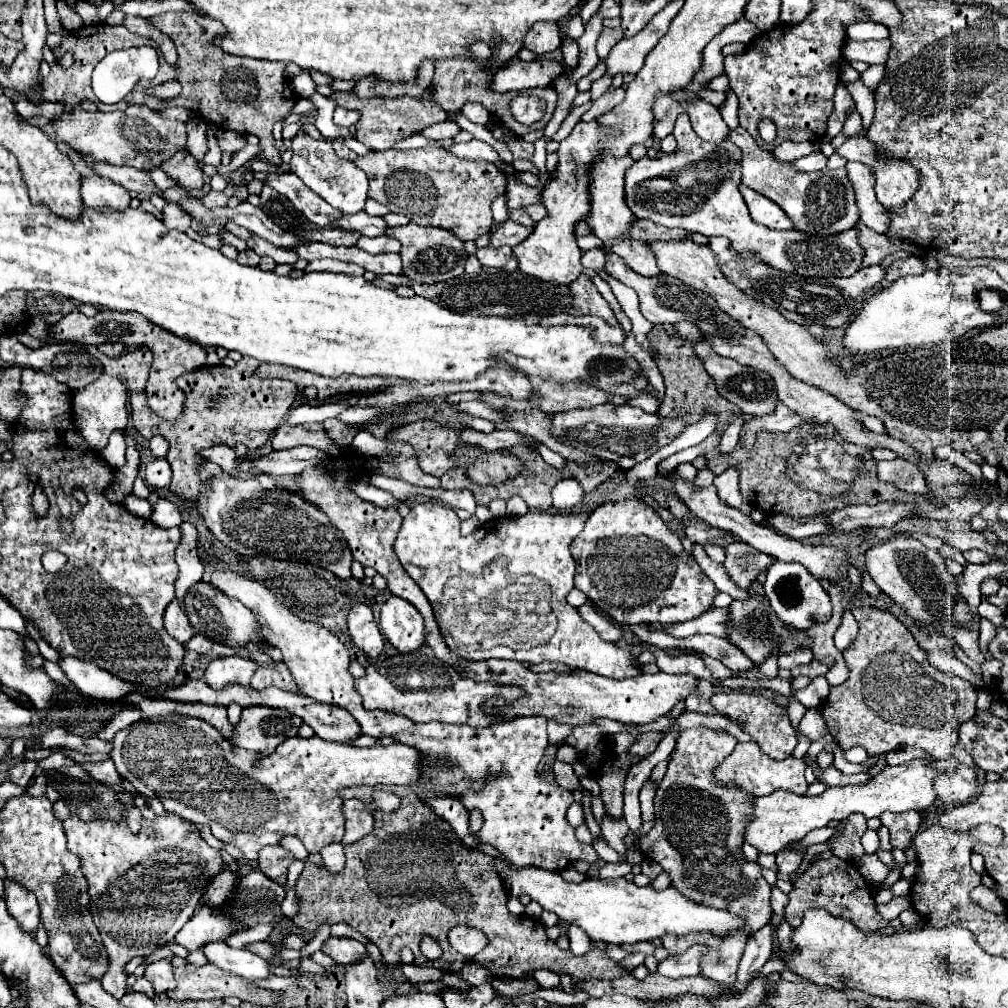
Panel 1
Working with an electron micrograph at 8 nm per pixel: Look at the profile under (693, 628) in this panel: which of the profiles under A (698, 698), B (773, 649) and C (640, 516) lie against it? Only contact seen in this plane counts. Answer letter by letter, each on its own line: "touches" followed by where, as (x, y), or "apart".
A: apart
B: touches (727, 622)
C: touches (690, 619)

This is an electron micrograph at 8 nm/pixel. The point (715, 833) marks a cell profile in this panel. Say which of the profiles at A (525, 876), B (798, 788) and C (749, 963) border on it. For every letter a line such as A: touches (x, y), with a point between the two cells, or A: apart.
A: touches (705, 906)
B: touches (730, 783)
C: touches (744, 952)

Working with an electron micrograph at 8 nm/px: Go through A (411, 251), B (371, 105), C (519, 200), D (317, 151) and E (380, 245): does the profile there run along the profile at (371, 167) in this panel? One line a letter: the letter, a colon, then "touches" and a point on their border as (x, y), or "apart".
A: touches (440, 228)
B: touches (381, 150)
C: touches (505, 181)
D: touches (366, 176)
E: apart

